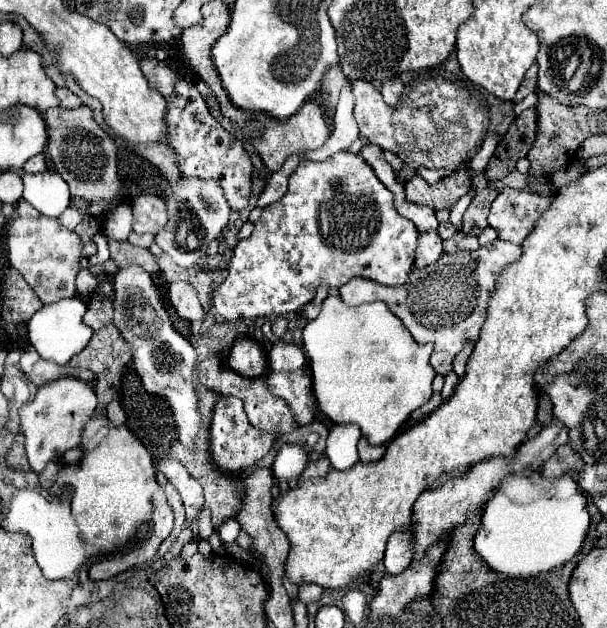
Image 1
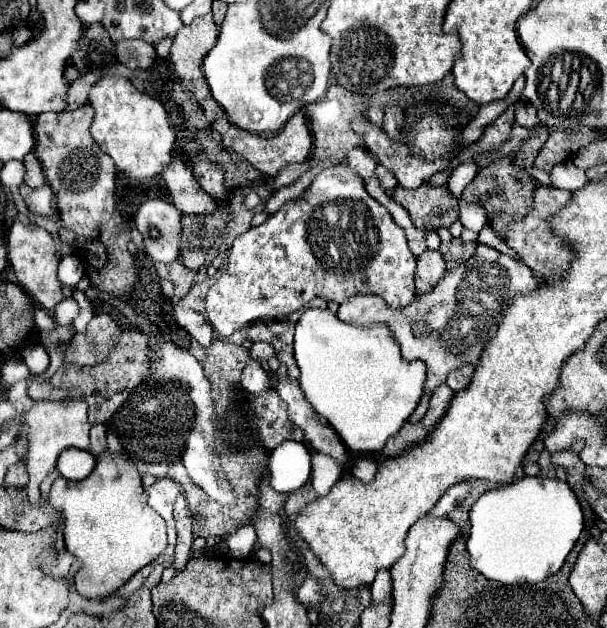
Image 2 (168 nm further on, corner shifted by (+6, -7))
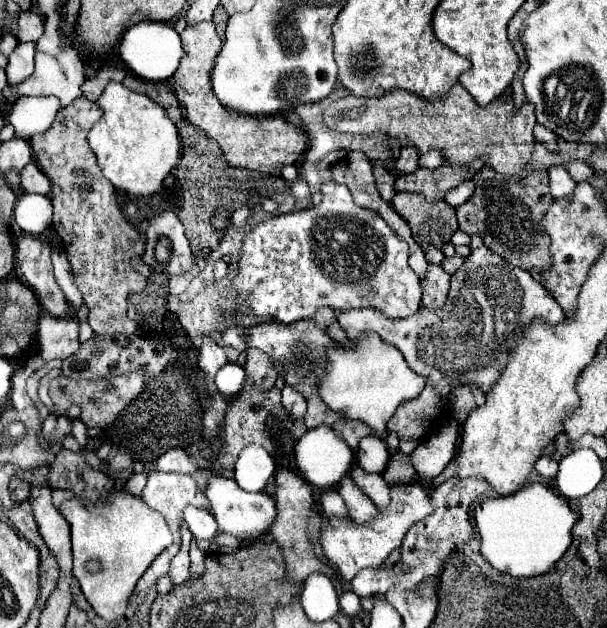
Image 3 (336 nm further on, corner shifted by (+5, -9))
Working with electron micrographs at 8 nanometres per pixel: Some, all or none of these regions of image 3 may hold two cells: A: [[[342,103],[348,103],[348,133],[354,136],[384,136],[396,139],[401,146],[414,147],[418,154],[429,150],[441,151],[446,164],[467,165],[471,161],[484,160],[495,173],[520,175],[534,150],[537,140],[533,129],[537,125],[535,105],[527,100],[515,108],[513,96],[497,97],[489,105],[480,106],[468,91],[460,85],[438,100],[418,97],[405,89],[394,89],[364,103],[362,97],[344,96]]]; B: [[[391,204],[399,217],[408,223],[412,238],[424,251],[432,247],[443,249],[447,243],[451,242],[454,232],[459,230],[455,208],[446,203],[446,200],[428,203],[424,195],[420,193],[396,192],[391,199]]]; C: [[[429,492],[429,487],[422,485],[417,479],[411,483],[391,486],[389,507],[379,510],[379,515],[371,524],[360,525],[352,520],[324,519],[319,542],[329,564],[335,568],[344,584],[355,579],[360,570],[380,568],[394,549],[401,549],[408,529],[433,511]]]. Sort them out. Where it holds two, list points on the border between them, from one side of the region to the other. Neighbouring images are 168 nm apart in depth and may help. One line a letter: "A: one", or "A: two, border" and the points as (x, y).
A: one
B: one
C: one

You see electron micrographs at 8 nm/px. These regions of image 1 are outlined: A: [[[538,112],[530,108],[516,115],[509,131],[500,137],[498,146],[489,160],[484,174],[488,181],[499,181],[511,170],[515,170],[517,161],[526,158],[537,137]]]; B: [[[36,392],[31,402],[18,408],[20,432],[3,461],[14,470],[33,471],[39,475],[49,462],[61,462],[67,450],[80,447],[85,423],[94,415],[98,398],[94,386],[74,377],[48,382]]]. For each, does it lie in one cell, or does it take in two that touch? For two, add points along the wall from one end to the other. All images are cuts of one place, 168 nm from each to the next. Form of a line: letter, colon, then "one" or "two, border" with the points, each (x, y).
A: one
B: two, border (20, 431), (23, 436), (26, 458), (31, 470)

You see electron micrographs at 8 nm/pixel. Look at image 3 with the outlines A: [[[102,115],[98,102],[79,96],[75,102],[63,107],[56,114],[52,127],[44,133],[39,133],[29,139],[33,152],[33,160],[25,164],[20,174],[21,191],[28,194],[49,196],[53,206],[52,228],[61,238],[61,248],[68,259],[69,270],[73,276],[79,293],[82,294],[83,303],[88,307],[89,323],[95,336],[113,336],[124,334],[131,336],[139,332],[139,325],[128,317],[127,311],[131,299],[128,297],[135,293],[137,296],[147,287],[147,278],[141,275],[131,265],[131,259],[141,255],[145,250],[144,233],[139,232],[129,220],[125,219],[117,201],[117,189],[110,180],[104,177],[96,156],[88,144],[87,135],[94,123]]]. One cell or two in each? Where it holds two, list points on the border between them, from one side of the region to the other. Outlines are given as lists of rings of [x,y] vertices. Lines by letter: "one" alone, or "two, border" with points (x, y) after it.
A: two, border (33, 159), (49, 181), (49, 195)

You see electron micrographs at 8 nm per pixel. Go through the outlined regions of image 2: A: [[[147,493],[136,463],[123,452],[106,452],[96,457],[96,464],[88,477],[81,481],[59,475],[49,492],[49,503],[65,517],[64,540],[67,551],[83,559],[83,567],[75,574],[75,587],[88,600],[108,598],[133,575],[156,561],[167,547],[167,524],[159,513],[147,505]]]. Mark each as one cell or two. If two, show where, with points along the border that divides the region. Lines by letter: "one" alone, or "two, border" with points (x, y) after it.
A: one

